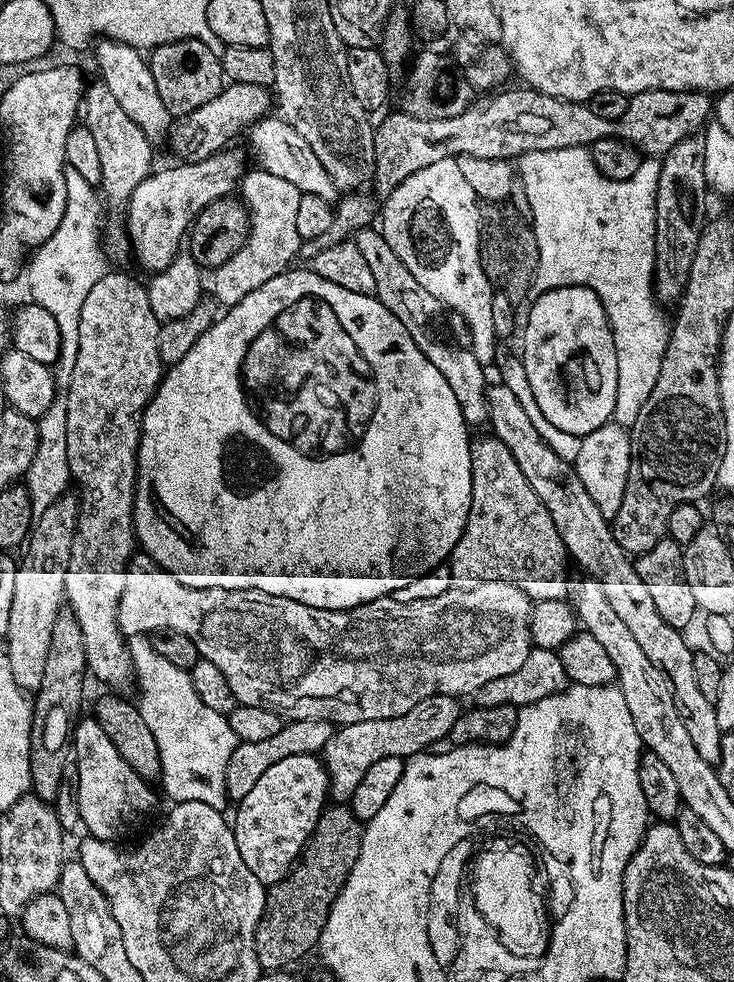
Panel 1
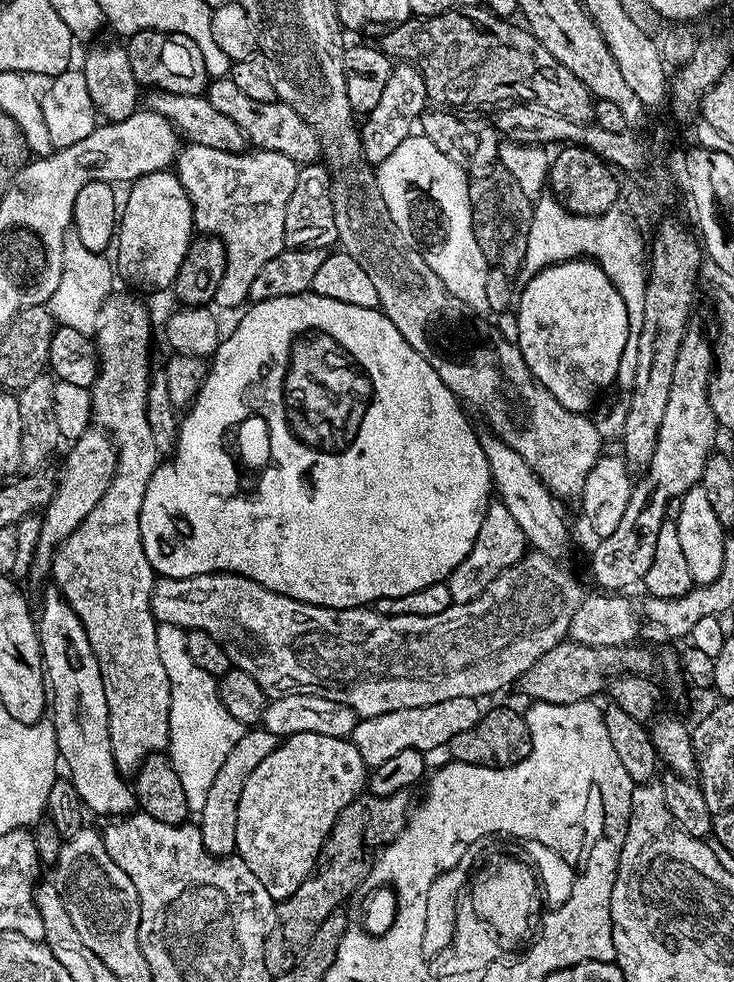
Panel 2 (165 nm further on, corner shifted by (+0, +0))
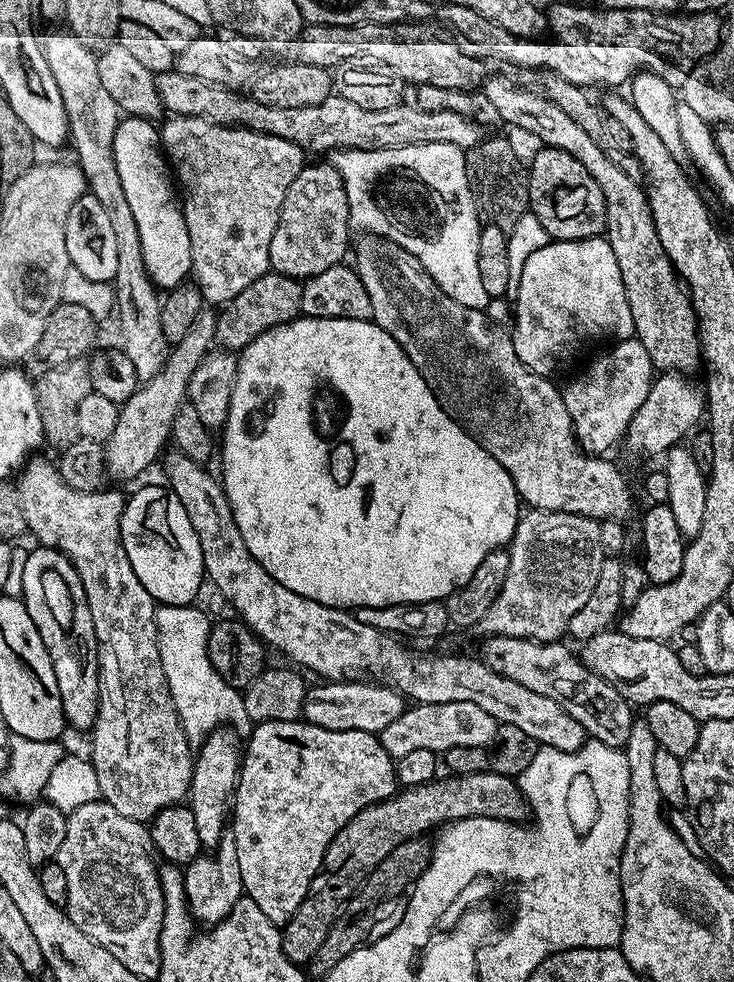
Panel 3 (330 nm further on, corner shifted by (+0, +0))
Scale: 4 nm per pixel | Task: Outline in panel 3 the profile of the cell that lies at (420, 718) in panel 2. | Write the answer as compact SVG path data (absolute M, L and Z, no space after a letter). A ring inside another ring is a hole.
M442 702L441 704L416 704L415 706L405 707L404 713L401 714L386 730L379 732L379 738L386 754L394 758L402 754L411 754L414 750L430 750L437 754L448 752L458 746L482 746L486 748L491 740L496 736L498 725L486 710L474 706L474 702Z

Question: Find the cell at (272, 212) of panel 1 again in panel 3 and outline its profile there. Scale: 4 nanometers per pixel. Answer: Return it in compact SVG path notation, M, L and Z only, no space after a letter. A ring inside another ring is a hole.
M173 115L168 119L172 120L165 119L159 125L160 143L171 167L172 164L176 167L174 176L182 193L184 221L190 234L191 275L205 305L223 306L246 290L254 278L262 278L262 274L270 270L270 238L274 238L286 190L305 167L306 153L286 138L251 132L239 126L215 124L202 116Z

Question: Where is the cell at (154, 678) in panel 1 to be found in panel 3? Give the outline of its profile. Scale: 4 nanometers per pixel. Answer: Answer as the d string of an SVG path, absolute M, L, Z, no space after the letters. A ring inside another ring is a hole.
M160 606L156 609L156 637L162 658L162 670L170 686L178 718L189 744L204 743L215 728L229 727L237 736L251 736L254 722L246 714L243 695L221 678L210 662L208 635L213 621L197 606Z

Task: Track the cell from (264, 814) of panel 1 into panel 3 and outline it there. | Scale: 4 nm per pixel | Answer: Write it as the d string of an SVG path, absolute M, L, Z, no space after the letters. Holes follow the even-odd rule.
M303 719L256 724L242 748L240 779L230 808L230 834L238 850L244 896L253 900L270 922L287 924L294 910L302 906L334 834L354 814L380 800L389 800L397 791L396 761L386 754L375 732L326 730Z

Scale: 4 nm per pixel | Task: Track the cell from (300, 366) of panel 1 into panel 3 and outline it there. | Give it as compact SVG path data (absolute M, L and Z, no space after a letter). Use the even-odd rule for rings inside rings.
M301 315L258 334L254 342L238 353L234 390L230 394L230 410L222 435L224 445L221 448L219 445L218 456L224 459L224 493L234 510L238 530L242 530L246 550L250 550L266 574L282 582L286 590L294 590L294 594L302 594L302 598L310 598L322 606L355 610L445 601L454 590L475 581L478 566L485 564L491 552L498 551L503 544L504 547L511 545L522 515L522 501L510 474L470 433L445 414L444 407L438 403L414 362L406 358L402 346L372 320Z

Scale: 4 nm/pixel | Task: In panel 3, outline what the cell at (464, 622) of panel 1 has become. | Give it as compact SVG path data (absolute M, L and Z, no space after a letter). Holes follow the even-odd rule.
M533 508L520 517L512 535L512 553L508 556L508 569L503 569L496 595L483 609L478 628L484 636L509 636L527 640L556 642L568 631L570 618L590 602L594 582L598 582L600 567L606 559L600 547L600 521L582 514L556 513Z

